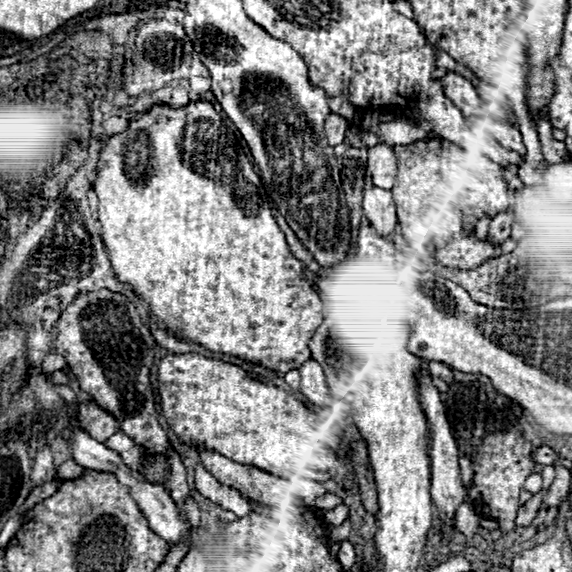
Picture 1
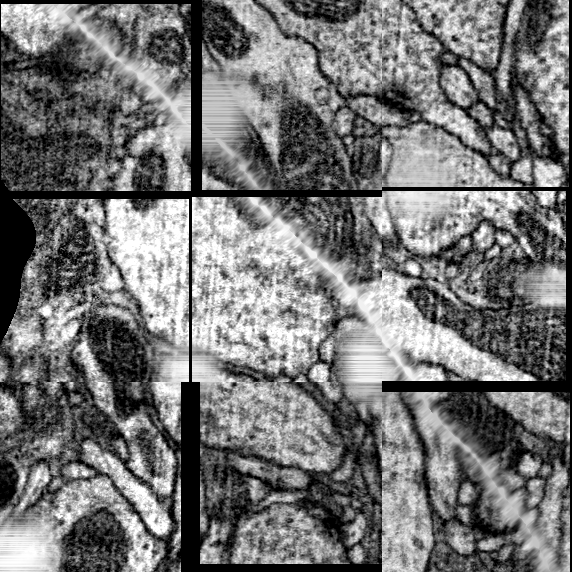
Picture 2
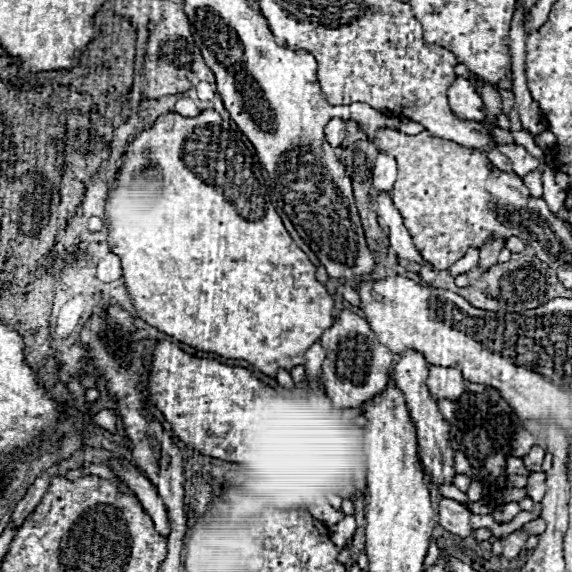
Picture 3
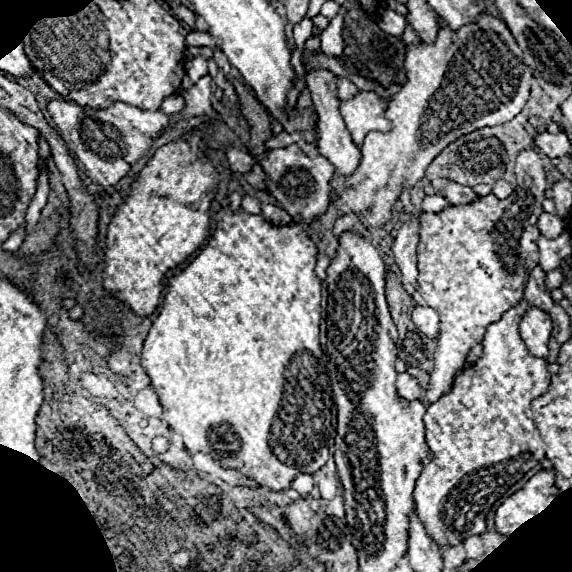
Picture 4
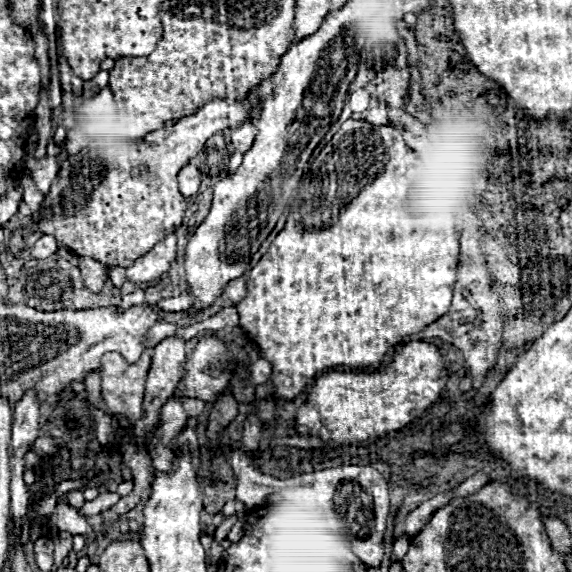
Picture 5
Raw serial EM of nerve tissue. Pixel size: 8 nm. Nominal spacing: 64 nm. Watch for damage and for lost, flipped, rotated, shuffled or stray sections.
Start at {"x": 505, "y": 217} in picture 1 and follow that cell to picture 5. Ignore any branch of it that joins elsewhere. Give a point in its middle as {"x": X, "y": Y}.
{"x": 91, "y": 271}

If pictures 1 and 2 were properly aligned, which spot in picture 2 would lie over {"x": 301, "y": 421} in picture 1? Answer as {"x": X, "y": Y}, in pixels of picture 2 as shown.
{"x": 315, "y": 412}

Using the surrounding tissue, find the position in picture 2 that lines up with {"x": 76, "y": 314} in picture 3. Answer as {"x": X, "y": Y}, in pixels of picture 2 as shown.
{"x": 78, "y": 327}

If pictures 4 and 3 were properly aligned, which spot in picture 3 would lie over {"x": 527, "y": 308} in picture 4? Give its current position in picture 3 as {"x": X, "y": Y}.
{"x": 474, "y": 132}

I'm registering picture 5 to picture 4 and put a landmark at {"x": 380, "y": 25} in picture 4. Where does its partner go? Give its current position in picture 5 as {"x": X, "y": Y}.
{"x": 60, "y": 449}

